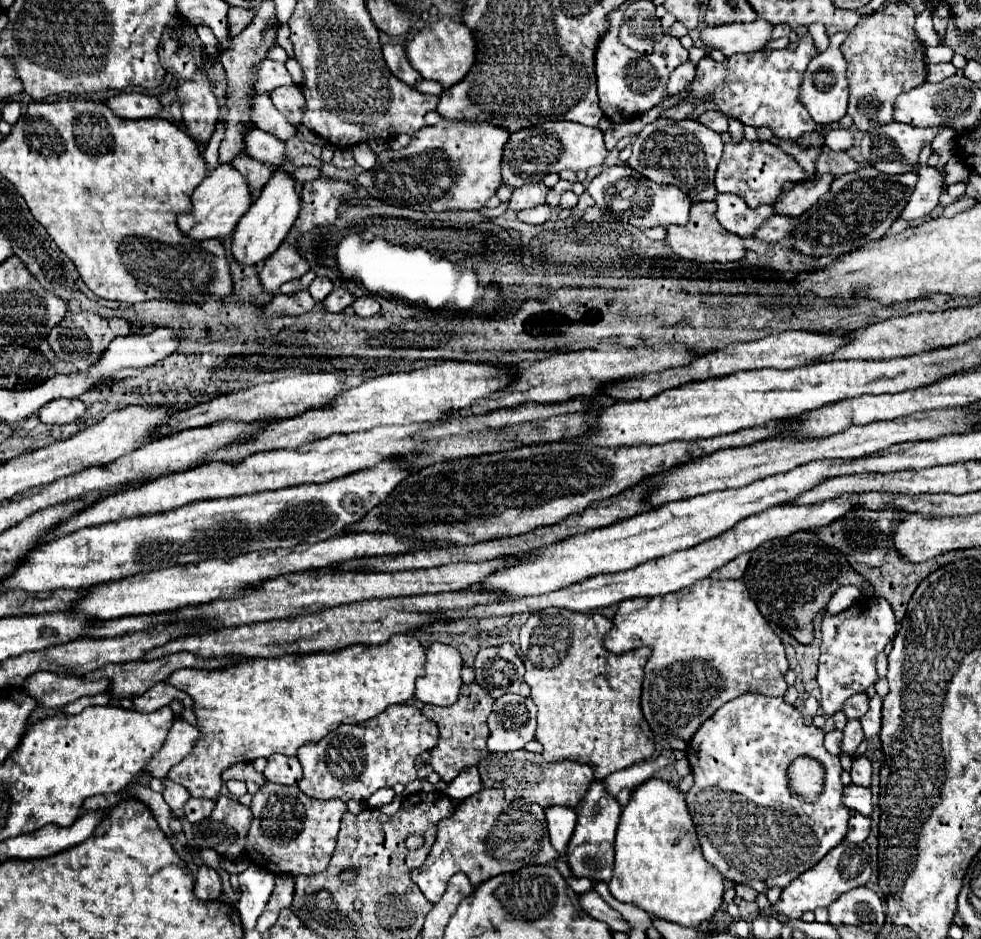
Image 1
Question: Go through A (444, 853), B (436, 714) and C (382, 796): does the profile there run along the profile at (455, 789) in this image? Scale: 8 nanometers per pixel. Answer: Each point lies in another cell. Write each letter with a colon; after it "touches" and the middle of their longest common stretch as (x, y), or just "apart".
A: touches (472, 794)
B: touches (461, 771)
C: apart

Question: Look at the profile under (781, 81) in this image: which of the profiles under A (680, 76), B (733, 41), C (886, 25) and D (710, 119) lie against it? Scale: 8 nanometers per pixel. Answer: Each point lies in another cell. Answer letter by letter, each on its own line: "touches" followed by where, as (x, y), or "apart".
A: touches (694, 76)
B: touches (745, 53)
C: apart
D: touches (723, 113)

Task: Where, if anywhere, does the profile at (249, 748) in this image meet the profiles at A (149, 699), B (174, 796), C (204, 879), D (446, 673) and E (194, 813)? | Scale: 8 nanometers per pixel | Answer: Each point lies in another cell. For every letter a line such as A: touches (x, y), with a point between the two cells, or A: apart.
A: touches (187, 694)
B: touches (180, 784)
C: apart
D: touches (423, 673)
E: touches (203, 797)

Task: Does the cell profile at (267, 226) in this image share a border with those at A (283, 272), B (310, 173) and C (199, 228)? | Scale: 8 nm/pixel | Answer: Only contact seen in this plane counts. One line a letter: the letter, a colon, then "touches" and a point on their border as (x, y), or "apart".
A: touches (273, 251)
B: touches (293, 175)
C: touches (242, 216)

